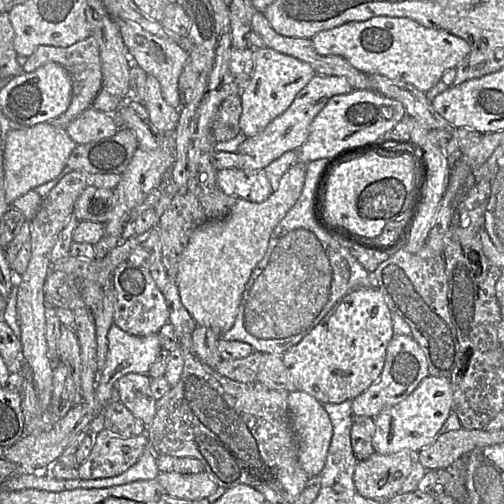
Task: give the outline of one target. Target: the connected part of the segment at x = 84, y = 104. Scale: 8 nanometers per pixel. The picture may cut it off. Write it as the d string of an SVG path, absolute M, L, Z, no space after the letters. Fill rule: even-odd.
M89 36L68 47L39 46L32 55L27 57L22 72L34 72L48 62L54 62L64 67L71 79L72 98L70 105L62 115L50 121L56 127L68 126L82 112L91 107L94 98L101 89L103 72L98 42L93 36Z

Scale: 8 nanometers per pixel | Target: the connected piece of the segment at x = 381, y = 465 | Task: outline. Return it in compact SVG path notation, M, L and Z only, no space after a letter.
M409 450L390 455L373 453L369 458L358 461L353 476L358 493L380 502L400 494L416 461L416 454Z

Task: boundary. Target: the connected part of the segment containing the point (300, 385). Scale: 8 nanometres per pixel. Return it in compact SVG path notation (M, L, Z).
M359 288L340 299L318 325L316 325L299 343L289 348L281 357L297 390L308 393L320 403L338 404L346 400L353 400L379 378L385 361L386 349L393 336L392 312L388 308L379 288Z

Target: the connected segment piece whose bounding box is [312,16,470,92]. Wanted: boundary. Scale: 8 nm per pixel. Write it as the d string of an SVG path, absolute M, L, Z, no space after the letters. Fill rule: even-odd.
M377 16L366 21L348 22L318 32L312 41L322 56L340 56L366 75L379 74L423 92L432 88L446 70L456 68L470 52L463 39L403 17Z

